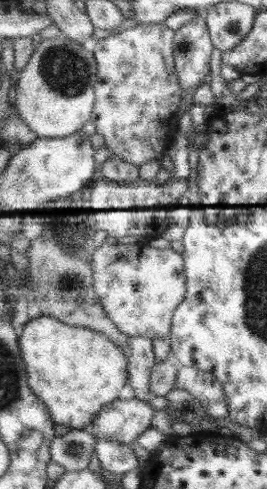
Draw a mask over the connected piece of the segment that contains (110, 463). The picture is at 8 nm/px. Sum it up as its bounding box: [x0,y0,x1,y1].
[95,440,140,473]

